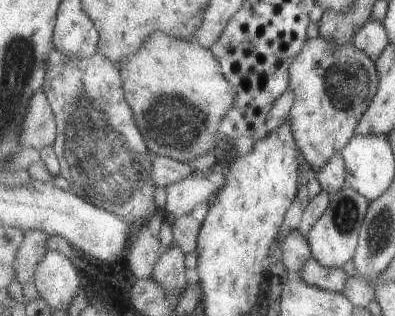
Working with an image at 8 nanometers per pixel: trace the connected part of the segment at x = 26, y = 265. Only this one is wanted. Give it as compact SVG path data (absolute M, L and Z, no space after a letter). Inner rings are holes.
M28 230L26 232L26 237L16 260L17 280L21 284L28 285L35 282L38 264L48 253L45 244L47 244L49 238L51 238L51 235L45 231Z

